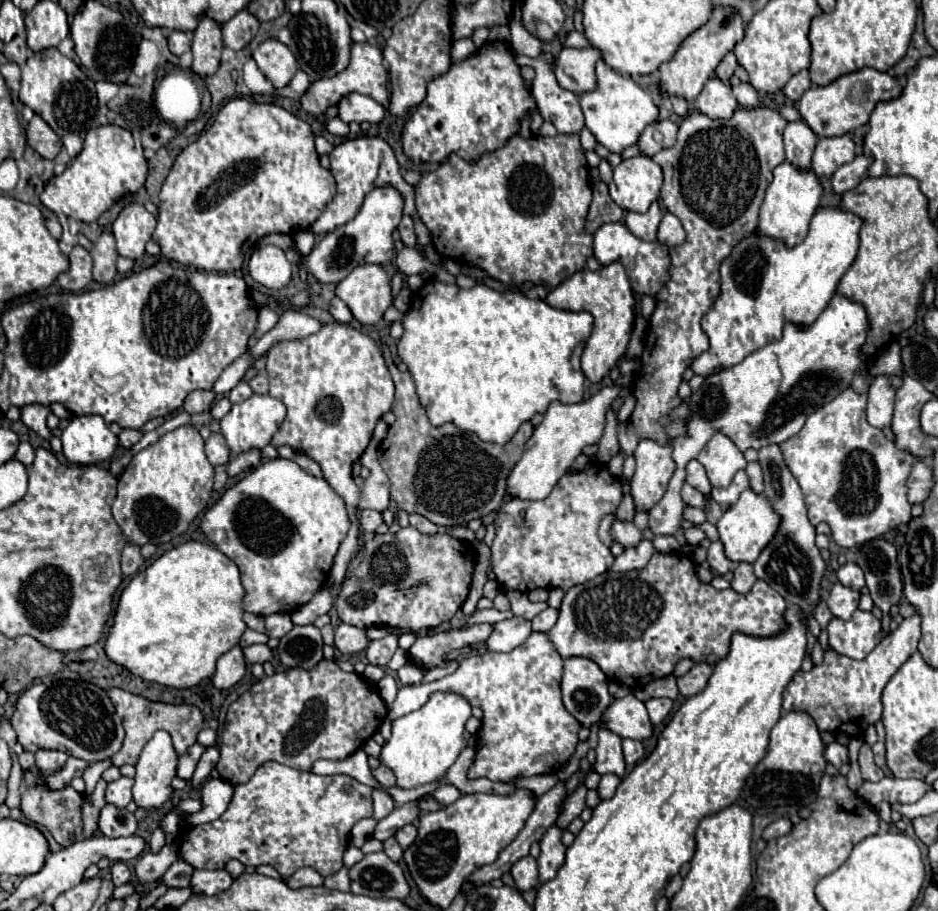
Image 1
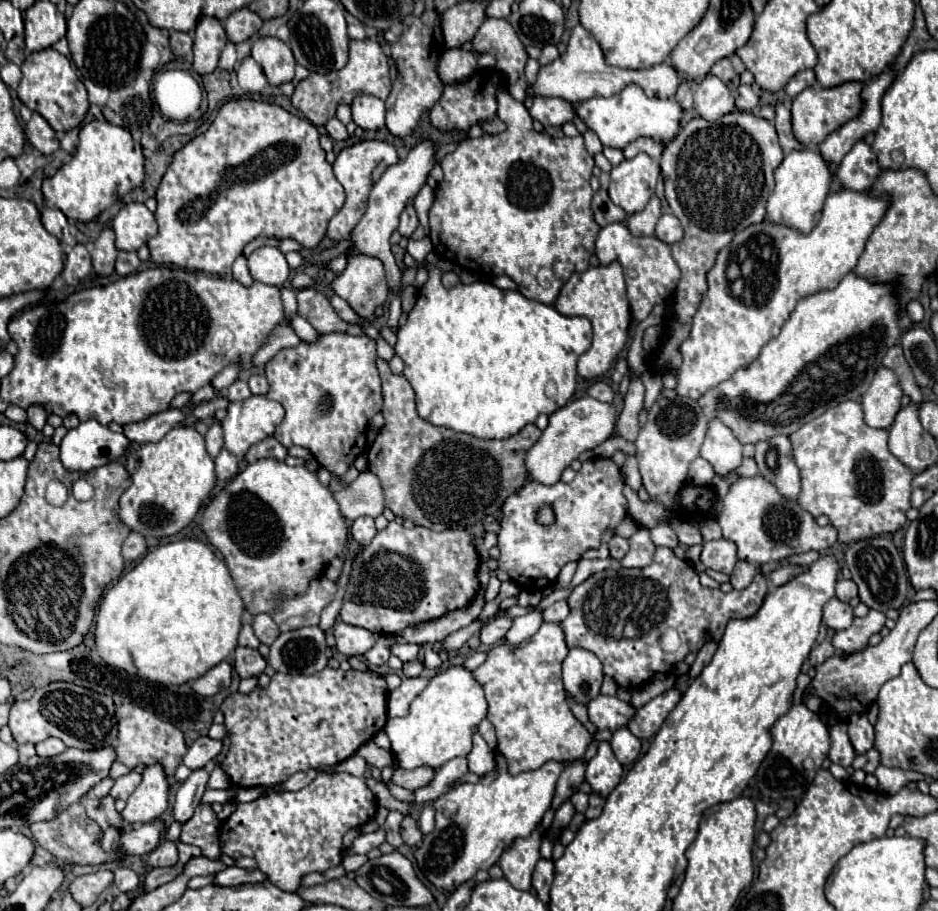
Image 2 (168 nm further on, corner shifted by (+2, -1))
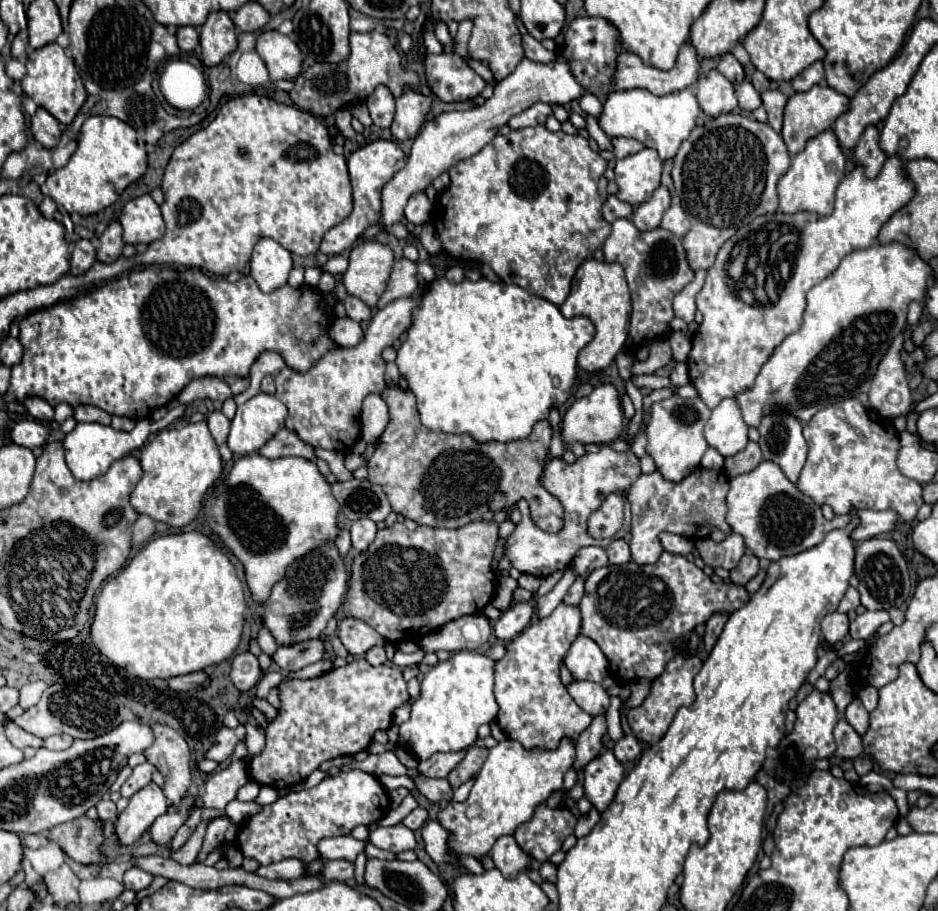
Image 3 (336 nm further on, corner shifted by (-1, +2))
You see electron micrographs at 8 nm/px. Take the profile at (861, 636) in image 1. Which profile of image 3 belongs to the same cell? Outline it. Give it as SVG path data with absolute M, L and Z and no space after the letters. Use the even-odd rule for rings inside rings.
M866 610L850 622L850 638L868 638L888 620L890 616L886 610Z

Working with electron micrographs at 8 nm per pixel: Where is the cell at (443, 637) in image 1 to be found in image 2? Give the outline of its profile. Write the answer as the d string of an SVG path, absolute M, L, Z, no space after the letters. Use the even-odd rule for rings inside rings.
M495 617L493 621L489 621L483 629L481 629L481 643L485 645L497 645L503 641L505 633L511 629L513 619L511 617Z

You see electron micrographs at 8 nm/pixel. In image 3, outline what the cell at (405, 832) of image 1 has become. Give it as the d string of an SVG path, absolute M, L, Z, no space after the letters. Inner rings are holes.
M416 808L416 810L412 810L412 812L402 820L402 824L404 824L406 828L410 828L410 830L418 830L418 828L424 826L426 820L428 820L428 812L426 812L424 808Z

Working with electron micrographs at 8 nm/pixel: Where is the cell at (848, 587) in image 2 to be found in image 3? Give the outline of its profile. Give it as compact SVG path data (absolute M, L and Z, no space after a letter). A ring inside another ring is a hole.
M850 586L850 588L846 590L846 594L844 594L844 598L842 598L842 602L840 602L838 610L840 610L840 612L850 612L850 610L856 610L858 606L860 606L860 598L858 598L858 590Z

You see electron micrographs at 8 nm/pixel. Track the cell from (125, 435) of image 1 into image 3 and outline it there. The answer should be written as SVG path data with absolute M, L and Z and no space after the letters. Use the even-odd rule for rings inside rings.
M268 350L268 352L262 352L258 356L258 360L254 362L252 370L250 370L250 386L246 392L234 396L234 402L236 404L244 404L246 400L250 400L252 396L256 396L260 392L260 380L266 376L266 374L278 374L282 368L286 366L286 360L282 358L282 354L274 352L274 350Z

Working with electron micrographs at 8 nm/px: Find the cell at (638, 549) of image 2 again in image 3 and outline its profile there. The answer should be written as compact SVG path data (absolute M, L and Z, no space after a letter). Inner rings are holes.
M696 468L682 482L668 482L660 476L660 472L640 474L628 492L628 500L632 504L632 560L636 564L654 564L662 554L658 538L660 532L684 534L686 538L706 538L712 528L728 532L730 526L724 520L728 510L726 494L728 478L722 470Z

